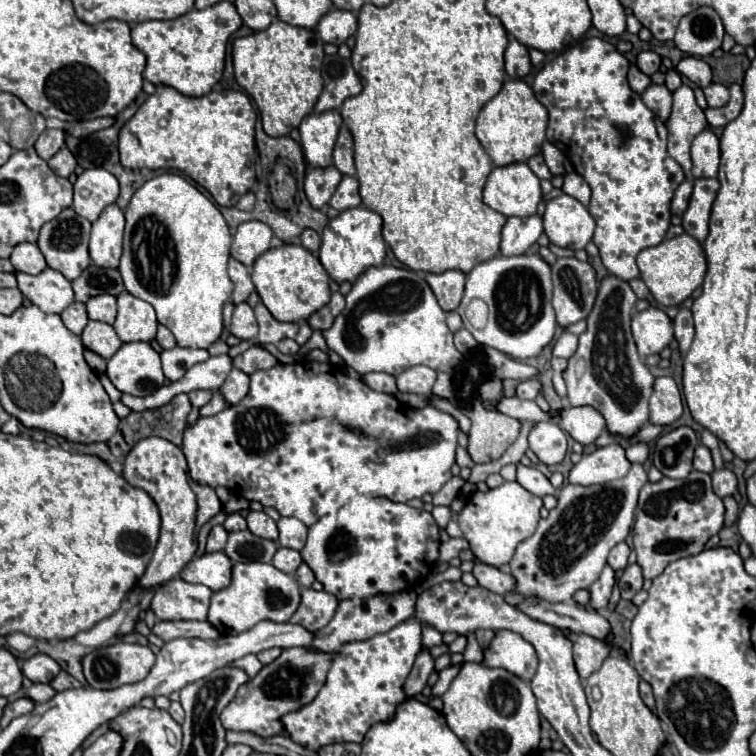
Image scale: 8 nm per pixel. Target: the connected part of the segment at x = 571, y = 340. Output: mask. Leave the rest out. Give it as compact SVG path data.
M563 332L555 346L553 346L553 356L557 358L571 358L575 354L575 348L577 348L577 336L575 334L569 334L569 332Z

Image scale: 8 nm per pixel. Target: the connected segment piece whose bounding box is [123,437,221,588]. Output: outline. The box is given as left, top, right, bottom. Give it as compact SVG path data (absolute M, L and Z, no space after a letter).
M149 437L139 440L125 458L123 478L135 486L145 490L159 508L161 514L161 536L159 536L153 558L139 580L139 586L151 588L167 582L169 578L179 576L179 572L189 564L197 550L196 534L205 522L209 522L219 510L221 502L215 489L199 486L189 476L185 454L179 446L169 440Z

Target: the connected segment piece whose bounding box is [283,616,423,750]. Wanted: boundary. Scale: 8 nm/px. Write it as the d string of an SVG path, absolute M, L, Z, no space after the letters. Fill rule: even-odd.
M411 616L389 632L345 644L335 652L337 658L319 696L307 708L283 716L283 724L291 734L291 740L309 750L319 750L333 742L361 742L373 724L391 718L397 704L405 702L403 684L423 648L421 638L422 624Z

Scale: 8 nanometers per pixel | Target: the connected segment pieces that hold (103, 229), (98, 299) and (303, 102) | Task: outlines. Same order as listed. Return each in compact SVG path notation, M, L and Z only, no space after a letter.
M117 204L107 206L93 222L89 256L99 268L117 268L123 248L123 210Z
M101 294L101 296L95 296L95 298L87 300L87 314L89 314L91 320L113 324L115 322L115 314L117 314L115 296Z
M279 18L261 32L233 40L235 80L255 100L263 128L269 136L287 136L307 114L311 114L323 90L323 56L323 40L319 40L317 32L291 26Z

